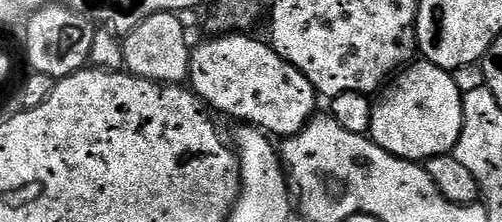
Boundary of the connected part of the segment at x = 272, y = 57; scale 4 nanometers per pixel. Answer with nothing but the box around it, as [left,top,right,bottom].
[188,33,319,139]

